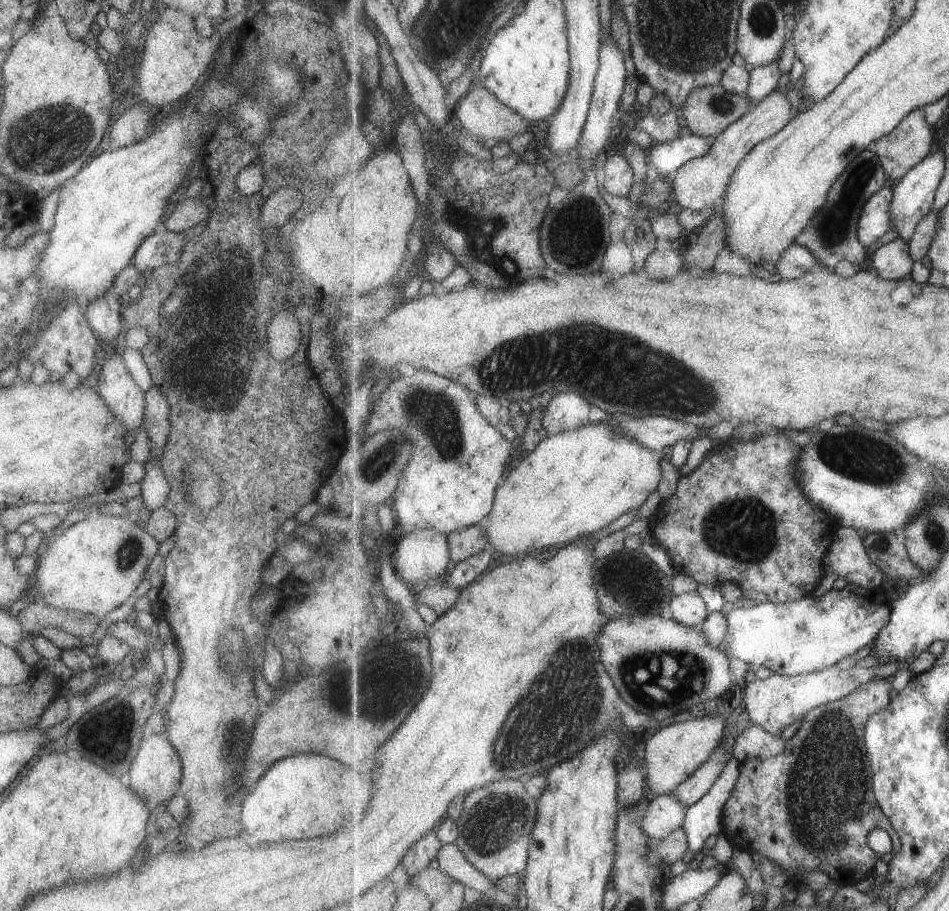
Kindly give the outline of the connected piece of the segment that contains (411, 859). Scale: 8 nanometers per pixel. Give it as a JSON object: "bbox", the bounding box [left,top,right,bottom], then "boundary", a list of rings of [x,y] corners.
{"bbox":[401,830,443,878],"boundary":[[[430,830],[424,837],[421,837],[407,851],[401,862],[404,868],[406,868],[409,878],[417,874],[420,870],[429,868],[431,860],[438,858],[439,851],[443,845],[442,840],[435,830]]]}

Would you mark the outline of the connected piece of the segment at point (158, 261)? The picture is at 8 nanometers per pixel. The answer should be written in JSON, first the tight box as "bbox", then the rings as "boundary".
{"bbox":[130,228,184,273],"boundary":[[[159,228],[141,241],[130,263],[141,273],[172,263],[178,259],[184,242],[181,233]]]}

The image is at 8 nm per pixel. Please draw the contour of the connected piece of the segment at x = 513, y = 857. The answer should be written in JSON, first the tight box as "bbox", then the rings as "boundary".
{"bbox":[457,780,538,881],"boundary":[[[498,780],[468,794],[463,814],[459,817],[457,846],[465,853],[471,864],[484,872],[492,881],[510,874],[525,873],[530,857],[532,832],[538,819],[538,800],[531,798],[521,780]]]}

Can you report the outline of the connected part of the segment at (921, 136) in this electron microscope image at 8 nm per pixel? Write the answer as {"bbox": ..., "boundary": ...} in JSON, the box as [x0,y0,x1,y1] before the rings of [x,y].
{"bbox":[876,107,933,184],"boundary":[[[917,107],[912,110],[897,128],[888,135],[882,136],[876,143],[876,153],[880,157],[888,178],[895,184],[915,168],[933,148],[931,125],[925,120],[925,110]]]}

